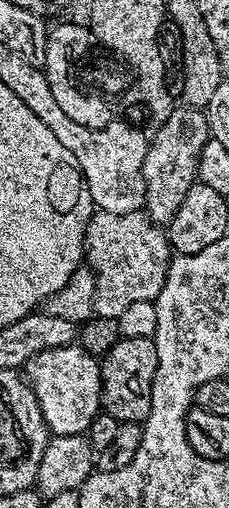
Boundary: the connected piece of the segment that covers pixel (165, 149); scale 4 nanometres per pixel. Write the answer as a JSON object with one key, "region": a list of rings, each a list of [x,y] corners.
{"region":[[[191,107],[173,108],[168,116],[163,118],[160,130],[151,134],[145,163],[141,175],[145,181],[145,201],[143,211],[153,224],[168,226],[178,215],[178,207],[182,207],[182,199],[186,199],[186,191],[197,184],[198,163],[204,144],[210,140],[208,131],[208,115],[204,109]]]}

